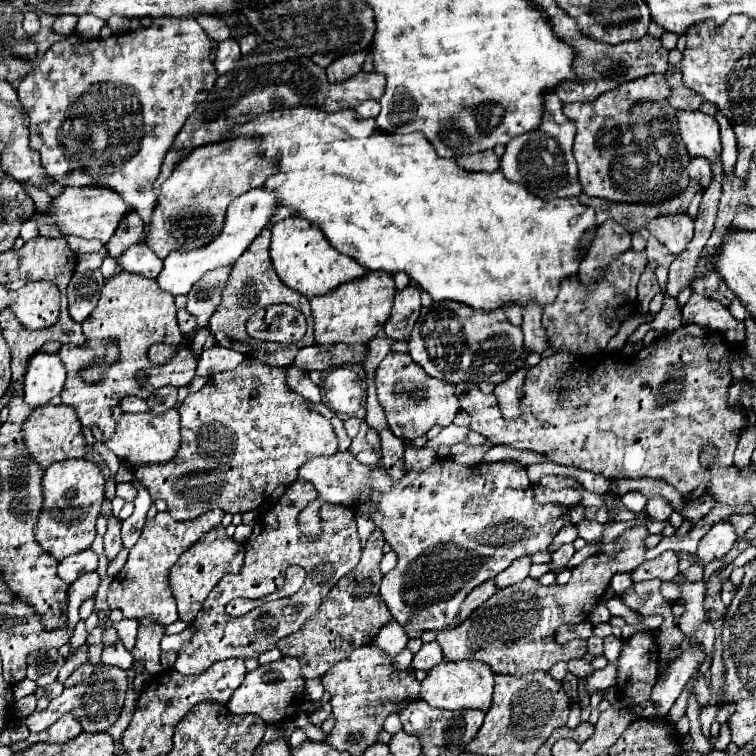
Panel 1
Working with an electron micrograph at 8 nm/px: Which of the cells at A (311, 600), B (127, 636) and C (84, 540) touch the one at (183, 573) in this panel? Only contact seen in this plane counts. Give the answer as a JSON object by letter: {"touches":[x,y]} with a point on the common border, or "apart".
{"A":{"touches":[219,581]},"B":"apart","C":"apart"}

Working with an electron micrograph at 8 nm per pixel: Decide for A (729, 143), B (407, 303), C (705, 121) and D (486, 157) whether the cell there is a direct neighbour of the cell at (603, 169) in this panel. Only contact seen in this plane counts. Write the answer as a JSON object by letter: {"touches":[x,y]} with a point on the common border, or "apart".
{"A":"apart","B":"apart","C":{"touches":[681,135]},"D":"apart"}

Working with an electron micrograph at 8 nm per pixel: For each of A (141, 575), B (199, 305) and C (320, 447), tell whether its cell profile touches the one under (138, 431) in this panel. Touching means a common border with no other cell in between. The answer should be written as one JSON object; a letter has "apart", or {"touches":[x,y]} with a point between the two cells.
{"A":"apart","B":"apart","C":{"touches":[177,449]}}

